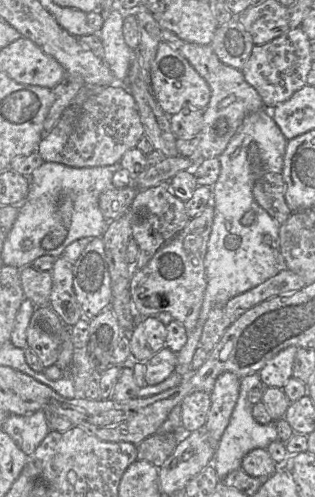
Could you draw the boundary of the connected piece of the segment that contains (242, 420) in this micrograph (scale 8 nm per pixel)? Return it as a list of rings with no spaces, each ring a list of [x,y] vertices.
[[[258,373],[250,374],[240,380],[240,391],[236,406],[231,414],[229,424],[216,446],[212,462],[220,479],[223,479],[230,472],[240,469],[242,459],[247,453],[257,448],[266,449],[272,442],[278,440],[275,422],[262,425],[252,416],[253,404],[249,402],[248,394],[253,388],[259,385],[262,385],[262,382]]]

